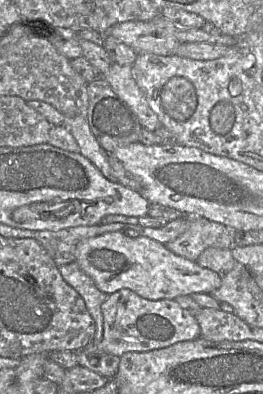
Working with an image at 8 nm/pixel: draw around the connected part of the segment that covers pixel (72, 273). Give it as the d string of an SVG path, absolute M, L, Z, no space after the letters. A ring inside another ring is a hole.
M76 261L60 266L63 279L84 300L86 308L96 324L93 343L103 339L103 315L101 306L109 295L99 290L93 280L79 267Z

